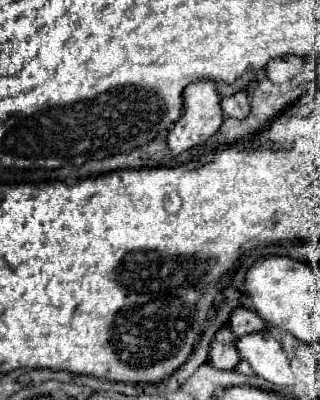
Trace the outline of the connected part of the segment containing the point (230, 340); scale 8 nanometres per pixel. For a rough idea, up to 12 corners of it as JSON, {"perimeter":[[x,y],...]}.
{"perimeter":[[221,328],[211,342],[209,364],[233,370],[239,362],[237,336]]}

